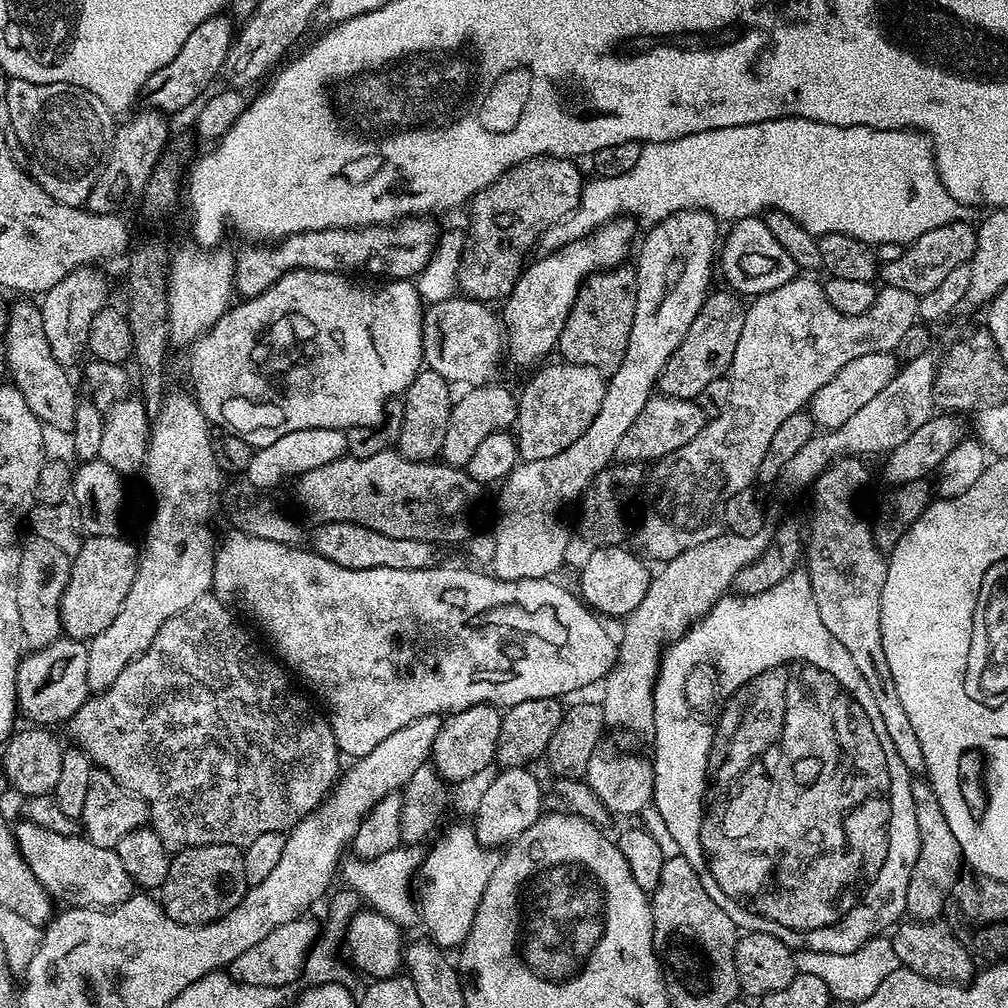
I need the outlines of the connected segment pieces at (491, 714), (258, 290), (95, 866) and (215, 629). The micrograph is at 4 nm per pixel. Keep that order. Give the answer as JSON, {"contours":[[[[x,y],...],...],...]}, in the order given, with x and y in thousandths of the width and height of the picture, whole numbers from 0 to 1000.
{"contours":[[[[490,698],[466,700],[457,706],[441,709],[437,715],[437,723],[431,732],[427,757],[445,779],[451,780],[466,768],[482,764],[491,755],[497,703]]],[[[420,213],[404,215],[392,224],[370,224],[368,226],[324,226],[311,230],[294,230],[291,234],[284,234],[267,250],[246,250],[235,257],[232,262],[232,286],[239,295],[260,292],[269,282],[276,280],[276,276],[283,274],[292,266],[307,266],[313,270],[338,270],[341,272],[357,272],[366,270],[369,274],[381,274],[385,278],[409,278],[427,260],[433,248],[434,239],[438,233],[438,226],[432,222],[432,217],[422,216]]],[[[21,813],[15,818],[16,837],[20,841],[22,851],[38,875],[48,885],[49,889],[57,894],[64,893],[64,898],[72,901],[114,901],[116,897],[125,895],[128,889],[132,888],[133,876],[127,869],[124,859],[121,857],[121,851],[115,846],[114,841],[102,841],[93,835],[89,835],[82,828],[72,827],[63,829],[54,823],[46,823],[42,819],[32,817],[26,813]]],[[[204,589],[185,605],[173,609],[173,613],[166,615],[157,629],[153,629],[153,635],[146,645],[140,651],[134,651],[125,665],[113,673],[108,683],[88,689],[86,696],[65,715],[67,730],[71,733],[68,735],[73,736],[74,741],[83,743],[94,761],[102,762],[120,780],[143,795],[147,802],[149,820],[168,843],[195,841],[205,837],[245,839],[252,835],[252,831],[256,831],[256,827],[285,826],[329,785],[339,762],[339,747],[333,739],[331,724],[325,719],[324,709],[320,705],[313,706],[309,696],[300,688],[290,684],[286,676],[287,668],[269,650],[266,652],[258,644],[257,637],[234,616],[233,609],[221,598],[225,599],[217,590]]]]}

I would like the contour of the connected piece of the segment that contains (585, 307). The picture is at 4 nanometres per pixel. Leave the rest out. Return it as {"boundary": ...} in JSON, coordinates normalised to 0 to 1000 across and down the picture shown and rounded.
{"boundary":[[[616,264],[610,267],[609,272],[592,272],[580,281],[575,287],[575,293],[572,294],[569,304],[563,309],[563,314],[560,316],[558,331],[554,349],[557,349],[559,356],[564,361],[576,361],[592,365],[594,369],[606,371],[610,369],[611,364],[617,359],[621,351],[621,343],[625,339],[625,323],[629,323],[629,304],[631,296],[626,285],[619,283],[619,277],[624,277],[625,270],[622,265]]]}

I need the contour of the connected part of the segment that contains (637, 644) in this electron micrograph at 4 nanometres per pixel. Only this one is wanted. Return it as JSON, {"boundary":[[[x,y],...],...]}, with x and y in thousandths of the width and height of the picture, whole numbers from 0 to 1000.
{"boundary":[[[761,527],[753,528],[747,532],[727,532],[715,530],[712,534],[704,534],[704,538],[696,538],[696,542],[685,542],[685,546],[677,546],[669,554],[658,557],[647,572],[645,581],[641,585],[641,593],[633,597],[633,601],[618,616],[619,624],[613,631],[611,645],[611,658],[597,676],[599,682],[600,719],[611,722],[624,722],[627,726],[643,726],[647,720],[647,705],[649,704],[649,692],[647,686],[651,680],[651,670],[655,667],[655,653],[657,644],[673,631],[678,631],[690,616],[695,615],[704,604],[709,601],[715,591],[725,584],[732,565],[744,562],[744,558],[751,556],[760,546],[764,532]]]}

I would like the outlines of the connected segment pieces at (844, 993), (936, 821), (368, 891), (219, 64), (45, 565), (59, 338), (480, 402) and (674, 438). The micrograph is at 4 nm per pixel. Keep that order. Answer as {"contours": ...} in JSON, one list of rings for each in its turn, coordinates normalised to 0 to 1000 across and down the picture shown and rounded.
{"contours":[[[[879,929],[865,930],[851,942],[844,943],[841,947],[793,941],[788,946],[788,950],[791,964],[811,967],[815,974],[818,974],[826,991],[837,992],[842,996],[848,996],[853,992],[858,992],[863,986],[867,986],[875,974],[883,966],[889,964],[894,957],[893,951],[887,944],[884,932]]],[[[917,774],[906,775],[905,791],[909,797],[907,812],[911,812],[913,842],[901,872],[897,899],[900,908],[906,914],[925,915],[932,910],[929,908],[939,899],[944,884],[946,884],[945,889],[949,884],[948,872],[952,869],[952,857],[954,861],[957,851],[950,839],[950,831],[946,831],[946,823],[942,823],[942,815],[938,815],[938,808],[935,808],[935,800],[931,800],[930,789],[927,788],[924,779]]],[[[396,839],[389,845],[384,845],[373,850],[372,853],[363,853],[360,851],[349,851],[345,858],[342,856],[339,861],[339,867],[345,871],[344,880],[354,884],[359,893],[363,895],[366,902],[379,906],[383,911],[398,919],[404,919],[418,912],[417,903],[414,894],[411,892],[411,877],[409,881],[409,865],[416,862],[419,856],[418,846],[416,844],[406,843],[404,840]]],[[[222,14],[209,16],[207,20],[200,22],[200,26],[196,26],[192,34],[188,34],[188,38],[181,42],[181,50],[177,50],[177,54],[173,54],[173,58],[169,58],[169,62],[165,62],[161,69],[149,73],[141,88],[141,99],[151,106],[148,108],[172,113],[188,105],[193,98],[201,96],[207,90],[205,87],[209,85],[210,78],[223,66],[232,41],[230,27],[231,21]]],[[[35,530],[23,533],[18,562],[18,617],[22,621],[25,640],[35,645],[61,634],[60,594],[67,580],[71,557],[48,535]]],[[[95,264],[75,266],[68,274],[62,276],[62,280],[43,291],[44,302],[41,301],[39,307],[42,321],[46,323],[46,339],[50,339],[54,355],[64,363],[71,363],[79,352],[84,352],[89,319],[93,319],[93,312],[105,304],[106,298],[103,297],[107,294],[107,282],[97,267]]],[[[485,379],[465,384],[451,394],[446,407],[446,419],[442,419],[442,435],[438,438],[436,455],[449,464],[460,464],[470,446],[491,429],[507,426],[516,406],[511,388],[499,385],[496,379]]],[[[658,391],[648,392],[647,396],[637,403],[637,411],[629,415],[625,427],[617,431],[616,437],[611,443],[611,456],[620,460],[638,461],[639,456],[650,458],[657,455],[661,450],[681,442],[692,427],[696,427],[700,420],[700,412],[693,405],[690,397],[678,397]]]]}

